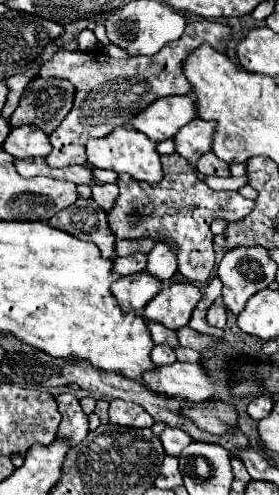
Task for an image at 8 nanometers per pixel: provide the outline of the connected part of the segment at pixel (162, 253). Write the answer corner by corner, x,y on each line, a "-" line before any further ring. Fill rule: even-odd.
156,243
154,249
148,253
148,267
146,271
164,283
172,279
176,273
176,253
168,243

